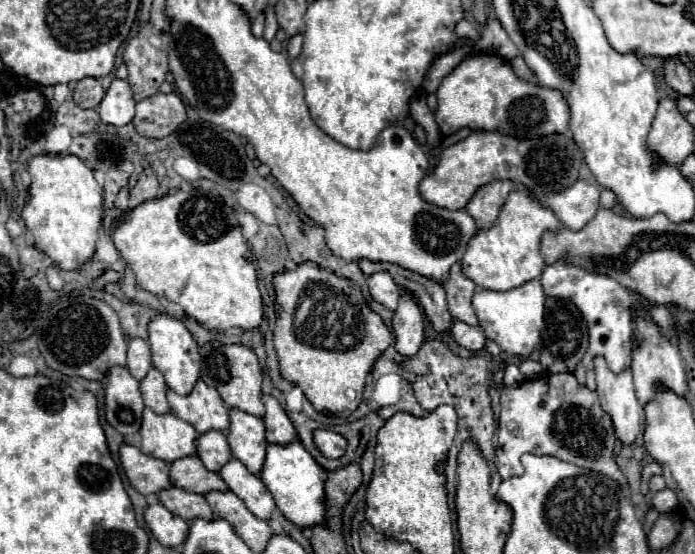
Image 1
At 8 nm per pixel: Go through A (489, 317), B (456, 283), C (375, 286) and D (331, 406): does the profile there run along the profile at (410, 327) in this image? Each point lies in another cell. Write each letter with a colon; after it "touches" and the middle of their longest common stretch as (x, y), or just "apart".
A: apart
B: apart
C: touches (399, 299)
D: touches (393, 335)

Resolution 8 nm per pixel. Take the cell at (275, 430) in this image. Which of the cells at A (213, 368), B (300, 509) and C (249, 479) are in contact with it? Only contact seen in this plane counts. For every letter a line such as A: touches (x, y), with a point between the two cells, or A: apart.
A: touches (264, 405)
B: touches (283, 445)
C: apart

